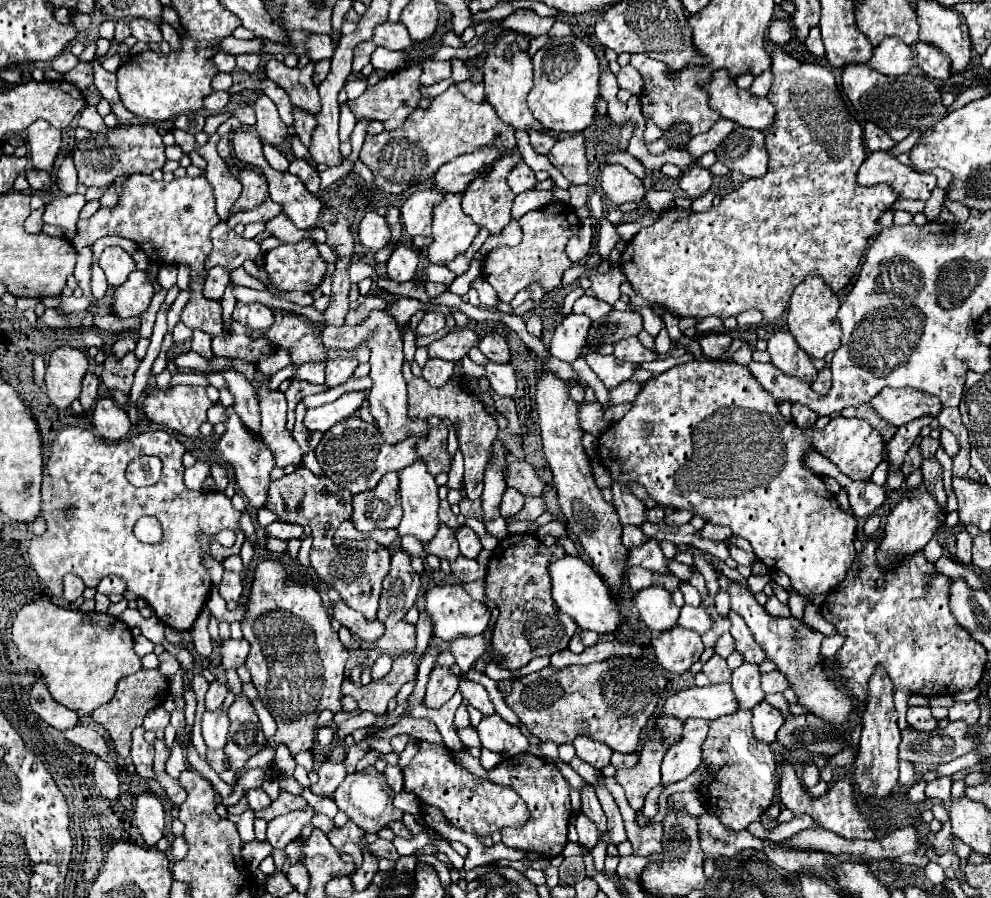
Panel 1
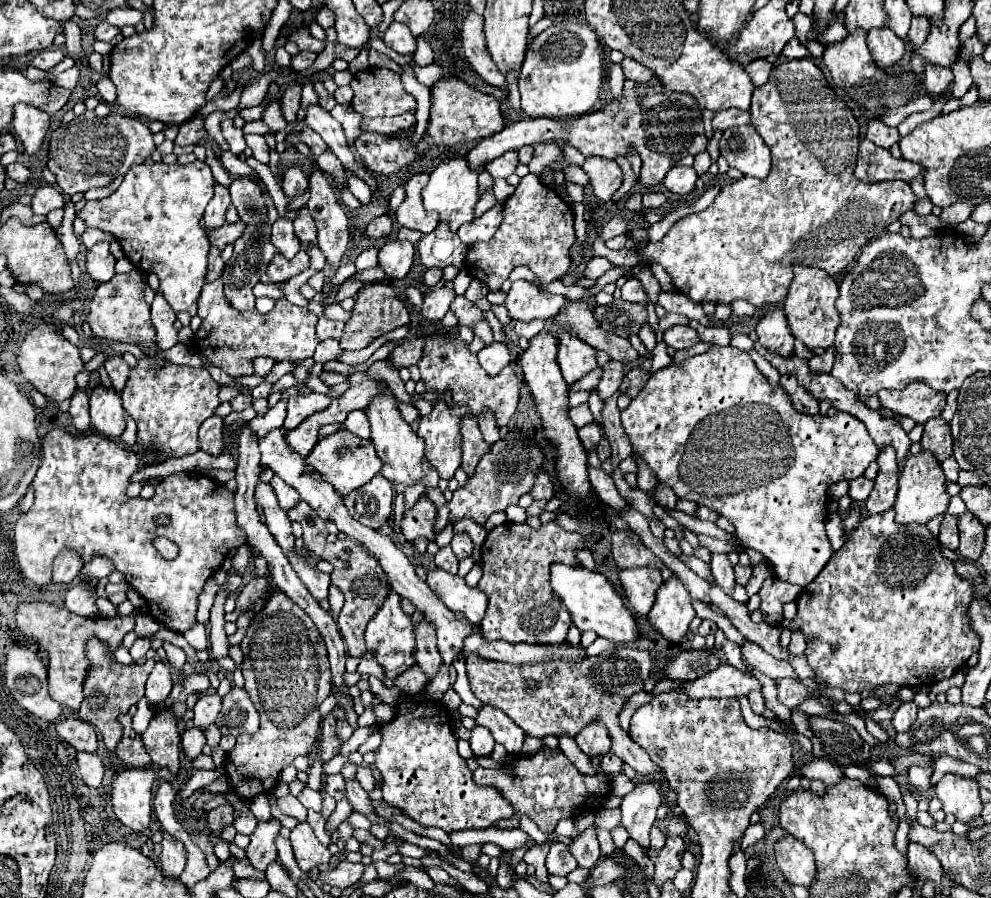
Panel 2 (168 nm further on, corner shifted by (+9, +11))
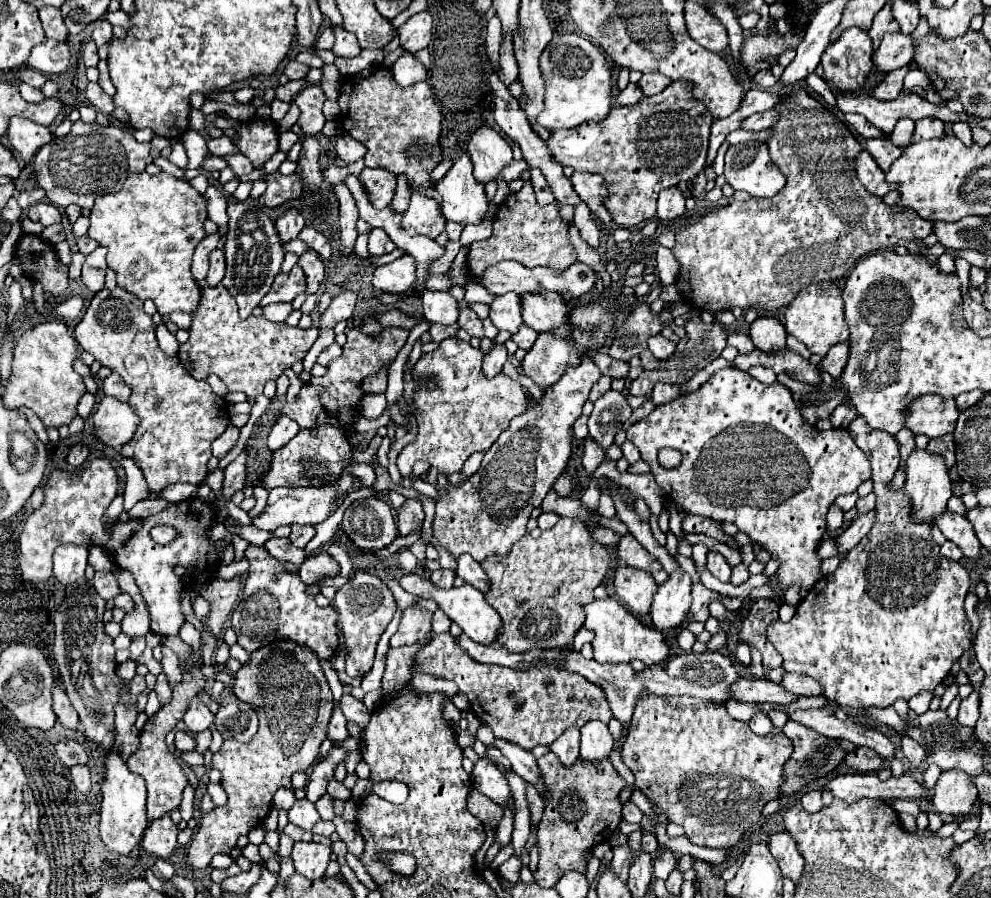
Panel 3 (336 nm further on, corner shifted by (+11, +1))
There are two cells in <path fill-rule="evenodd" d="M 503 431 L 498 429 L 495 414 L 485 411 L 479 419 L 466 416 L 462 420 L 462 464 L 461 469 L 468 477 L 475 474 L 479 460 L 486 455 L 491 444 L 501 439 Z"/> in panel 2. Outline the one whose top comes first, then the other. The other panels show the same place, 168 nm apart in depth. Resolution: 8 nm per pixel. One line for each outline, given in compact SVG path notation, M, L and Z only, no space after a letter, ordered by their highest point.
M487 410L482 413L478 419L478 427L481 431L483 440L489 445L496 443L502 437L503 431L498 429L495 414L493 414L492 411Z
M466 416L462 420L461 436L461 469L467 473L468 477L471 477L471 475L475 474L475 468L477 468L479 460L490 450L491 445L483 440L476 417Z

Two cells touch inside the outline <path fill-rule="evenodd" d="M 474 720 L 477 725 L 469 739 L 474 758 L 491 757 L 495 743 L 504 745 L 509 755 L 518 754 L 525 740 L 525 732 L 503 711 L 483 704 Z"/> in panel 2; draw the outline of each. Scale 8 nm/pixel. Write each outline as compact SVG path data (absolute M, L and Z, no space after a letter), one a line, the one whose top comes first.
M483 704L474 720L477 724L490 731L492 739L504 745L509 755L518 754L525 740L525 732L512 722L503 711L487 704Z
M477 724L470 733L471 737L468 743L470 743L474 758L491 757L496 741L492 739L490 731L486 727Z

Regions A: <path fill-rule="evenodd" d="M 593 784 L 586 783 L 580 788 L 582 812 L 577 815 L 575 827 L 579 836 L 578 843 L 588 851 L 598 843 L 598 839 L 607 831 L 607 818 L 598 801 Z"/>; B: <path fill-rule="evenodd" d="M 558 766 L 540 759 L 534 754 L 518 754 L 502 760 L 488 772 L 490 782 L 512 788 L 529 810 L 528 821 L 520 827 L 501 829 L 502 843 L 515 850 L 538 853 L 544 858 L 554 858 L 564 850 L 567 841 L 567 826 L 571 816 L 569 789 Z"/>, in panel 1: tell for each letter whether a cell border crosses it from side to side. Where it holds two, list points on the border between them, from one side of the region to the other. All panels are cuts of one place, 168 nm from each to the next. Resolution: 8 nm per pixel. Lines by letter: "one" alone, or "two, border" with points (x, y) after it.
A: two, border (581, 812), (596, 827), (600, 835)
B: one

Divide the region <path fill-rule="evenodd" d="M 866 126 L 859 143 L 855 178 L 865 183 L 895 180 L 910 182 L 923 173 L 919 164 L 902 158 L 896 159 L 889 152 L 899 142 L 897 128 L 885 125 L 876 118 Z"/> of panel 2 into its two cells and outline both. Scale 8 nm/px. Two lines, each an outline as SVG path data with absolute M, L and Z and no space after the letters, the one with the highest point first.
M876 118L870 120L866 126L864 137L875 143L877 147L889 150L895 143L899 142L899 132L895 127L885 125Z
M861 137L855 178L865 183L878 183L880 181L905 181L910 182L915 176L922 174L919 164L896 159L887 149L877 147L866 137Z

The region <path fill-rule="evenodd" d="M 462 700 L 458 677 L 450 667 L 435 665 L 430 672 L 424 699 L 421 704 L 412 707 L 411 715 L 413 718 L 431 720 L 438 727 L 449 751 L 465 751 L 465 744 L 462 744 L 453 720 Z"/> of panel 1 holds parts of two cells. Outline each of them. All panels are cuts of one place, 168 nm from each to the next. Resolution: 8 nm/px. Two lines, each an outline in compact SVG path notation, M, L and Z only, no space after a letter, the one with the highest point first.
M435 665L425 689L421 704L425 708L439 709L458 691L458 677L448 666Z
M456 691L452 698L439 709L425 708L423 704L418 704L412 707L411 715L413 718L422 719L425 717L431 720L438 727L443 742L449 751L465 751L465 744L462 744L453 720L454 713L461 706L462 700L460 691Z

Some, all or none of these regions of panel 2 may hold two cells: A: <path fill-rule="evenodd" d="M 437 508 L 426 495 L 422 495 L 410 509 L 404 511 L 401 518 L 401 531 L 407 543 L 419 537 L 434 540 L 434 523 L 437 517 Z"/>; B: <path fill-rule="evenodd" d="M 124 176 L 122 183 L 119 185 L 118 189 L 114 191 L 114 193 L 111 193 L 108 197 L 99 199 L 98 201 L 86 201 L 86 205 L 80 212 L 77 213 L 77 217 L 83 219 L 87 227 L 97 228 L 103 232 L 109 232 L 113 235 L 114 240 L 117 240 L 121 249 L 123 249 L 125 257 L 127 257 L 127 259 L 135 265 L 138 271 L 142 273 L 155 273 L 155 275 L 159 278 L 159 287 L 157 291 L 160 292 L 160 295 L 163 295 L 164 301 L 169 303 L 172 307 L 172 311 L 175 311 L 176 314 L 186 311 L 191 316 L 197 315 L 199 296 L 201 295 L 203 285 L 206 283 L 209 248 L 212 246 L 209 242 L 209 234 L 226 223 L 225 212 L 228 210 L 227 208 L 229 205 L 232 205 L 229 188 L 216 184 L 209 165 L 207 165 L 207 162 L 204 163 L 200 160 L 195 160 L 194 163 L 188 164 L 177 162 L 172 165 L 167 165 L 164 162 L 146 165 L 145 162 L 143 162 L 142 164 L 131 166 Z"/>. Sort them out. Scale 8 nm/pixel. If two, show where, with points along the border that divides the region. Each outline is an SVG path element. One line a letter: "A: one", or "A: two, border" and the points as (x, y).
A: one
B: two, border (215, 183), (213, 194), (206, 204), (201, 218), (202, 226), (209, 233)

